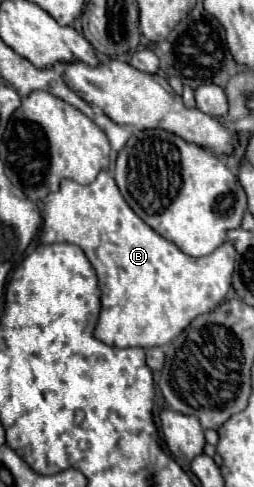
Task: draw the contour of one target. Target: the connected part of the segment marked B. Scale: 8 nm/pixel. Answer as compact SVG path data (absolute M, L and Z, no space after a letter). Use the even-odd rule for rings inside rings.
M99 172L99 176L87 186L77 184L73 180L63 180L59 192L53 192L45 198L41 240L43 244L69 242L81 246L85 256L93 264L99 278L99 288L103 292L103 308L99 314L99 324L95 328L95 336L107 346L165 346L175 336L179 336L179 332L183 332L183 328L187 328L187 324L199 314L207 314L215 306L219 306L231 290L231 274L235 262L235 246L231 242L225 242L215 252L201 258L187 256L173 242L165 240L151 226L147 226L129 208L109 172Z

